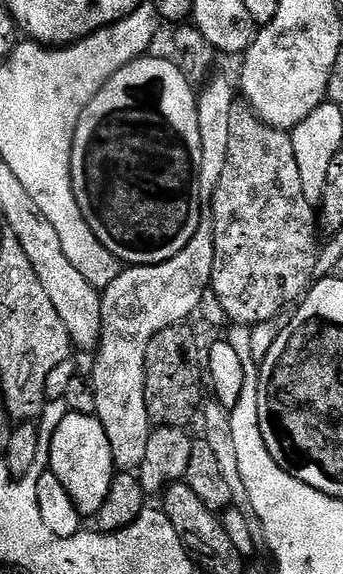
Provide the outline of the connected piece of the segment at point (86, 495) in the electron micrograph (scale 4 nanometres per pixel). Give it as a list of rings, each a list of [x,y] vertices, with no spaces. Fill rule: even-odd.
[[[67,411],[57,424],[52,438],[48,440],[48,450],[50,446],[50,466],[49,471],[64,485],[64,490],[72,496],[72,502],[78,512],[84,518],[95,517],[102,506],[106,503],[107,494],[111,490],[111,481],[116,473],[114,457],[112,456],[111,445],[104,426],[100,424],[97,415],[76,413]]]

